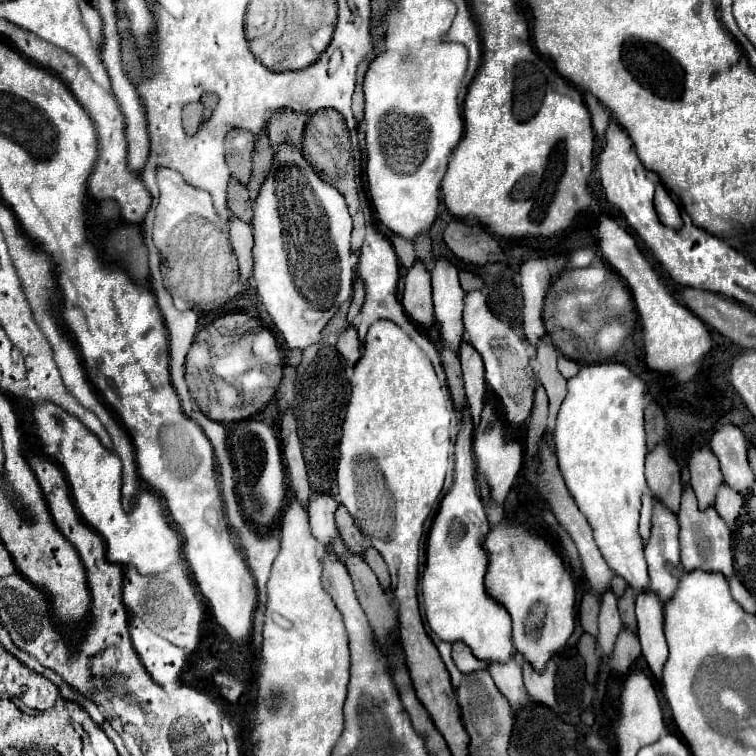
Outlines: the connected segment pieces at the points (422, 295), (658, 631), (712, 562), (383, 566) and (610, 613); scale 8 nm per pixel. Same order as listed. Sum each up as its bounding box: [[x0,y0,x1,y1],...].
[[401,261,433,331],[637,593,667,683],[677,487,733,579],[365,549,391,591],[597,591,623,657]]

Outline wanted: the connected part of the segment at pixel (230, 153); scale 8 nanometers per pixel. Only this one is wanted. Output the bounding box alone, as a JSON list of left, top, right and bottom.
[225,131,253,185]

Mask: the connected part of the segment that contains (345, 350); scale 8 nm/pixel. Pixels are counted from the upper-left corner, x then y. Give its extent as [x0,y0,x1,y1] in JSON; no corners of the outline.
[337,327,361,367]

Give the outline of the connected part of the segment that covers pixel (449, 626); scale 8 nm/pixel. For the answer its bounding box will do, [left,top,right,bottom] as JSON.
[421,409,515,663]

